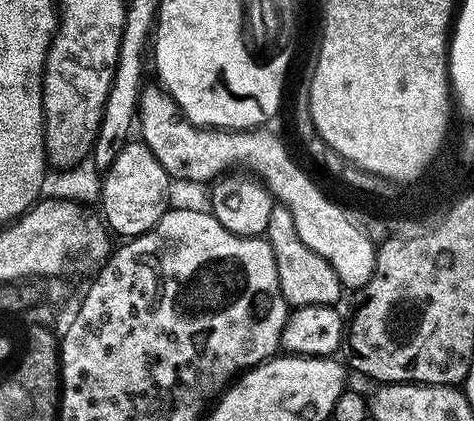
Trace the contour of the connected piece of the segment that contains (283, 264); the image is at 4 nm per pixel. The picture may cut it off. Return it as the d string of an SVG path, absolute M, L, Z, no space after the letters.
M286 208L272 209L265 237L273 248L279 287L288 307L308 306L309 304L334 306L340 301L338 298L341 285L337 272L334 271L329 262L313 252L310 246L305 245L301 236L297 236L293 216Z

